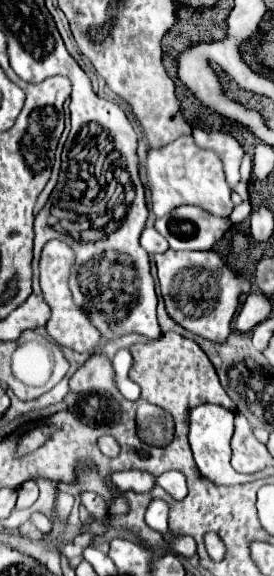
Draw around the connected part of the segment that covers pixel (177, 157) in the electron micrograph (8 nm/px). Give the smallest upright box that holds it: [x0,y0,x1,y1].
[140,136,234,218]

